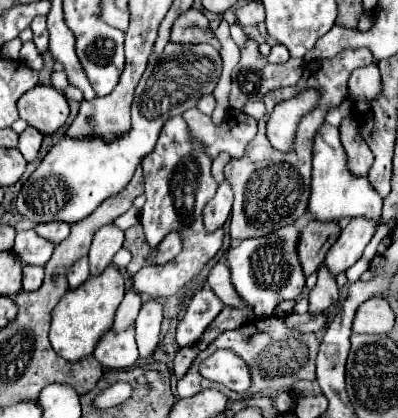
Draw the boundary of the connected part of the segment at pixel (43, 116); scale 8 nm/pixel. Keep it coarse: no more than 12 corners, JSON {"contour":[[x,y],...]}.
{"contour":[[37,85],[19,99],[19,115],[43,135],[69,117],[61,91]]}

